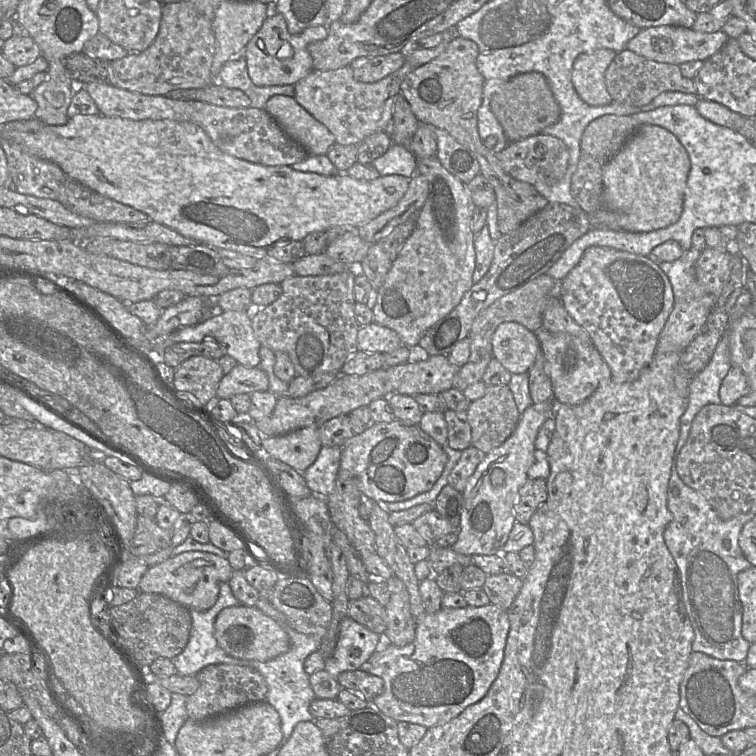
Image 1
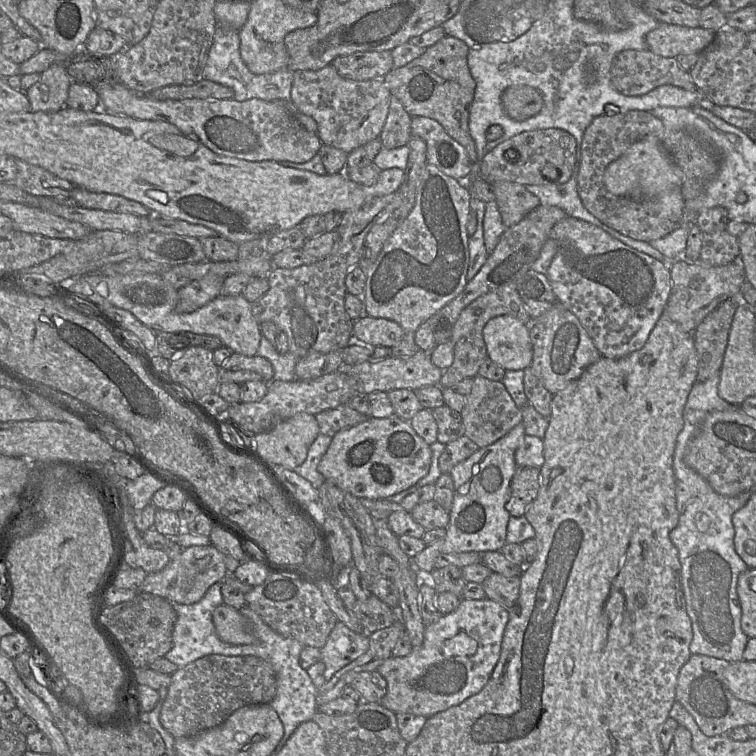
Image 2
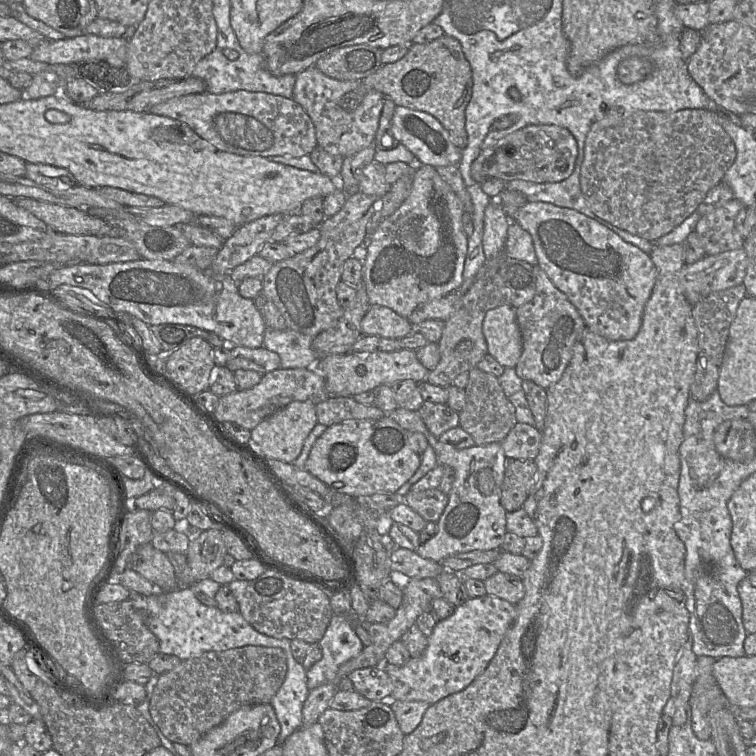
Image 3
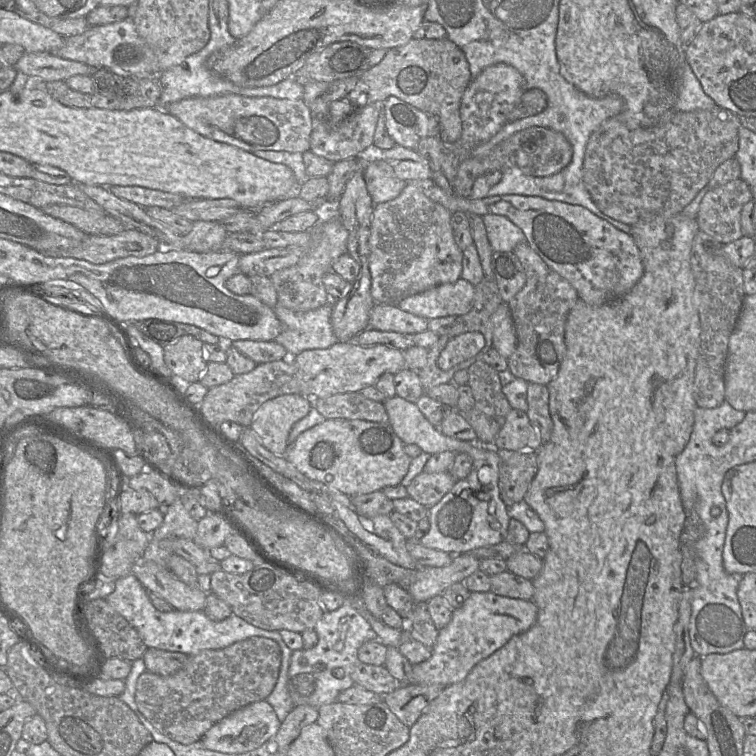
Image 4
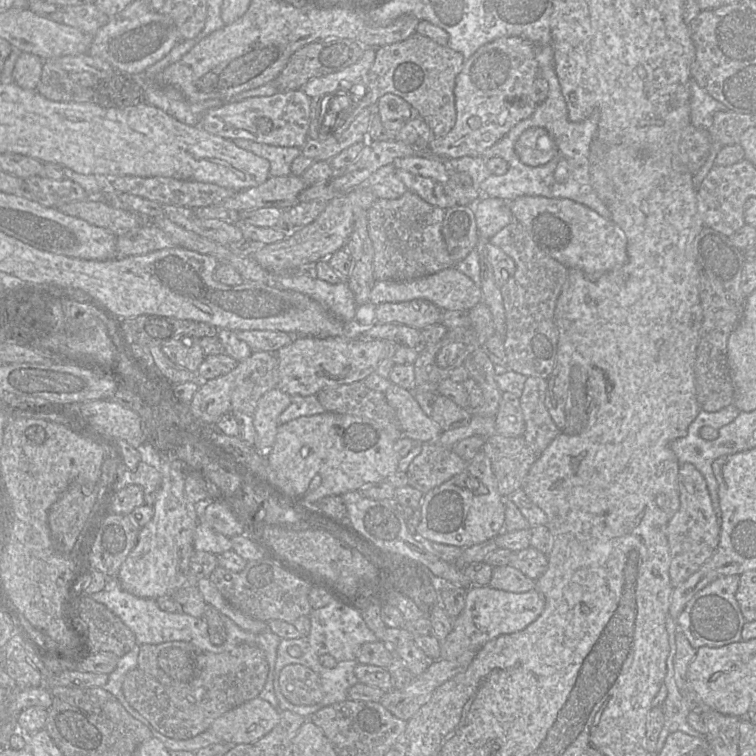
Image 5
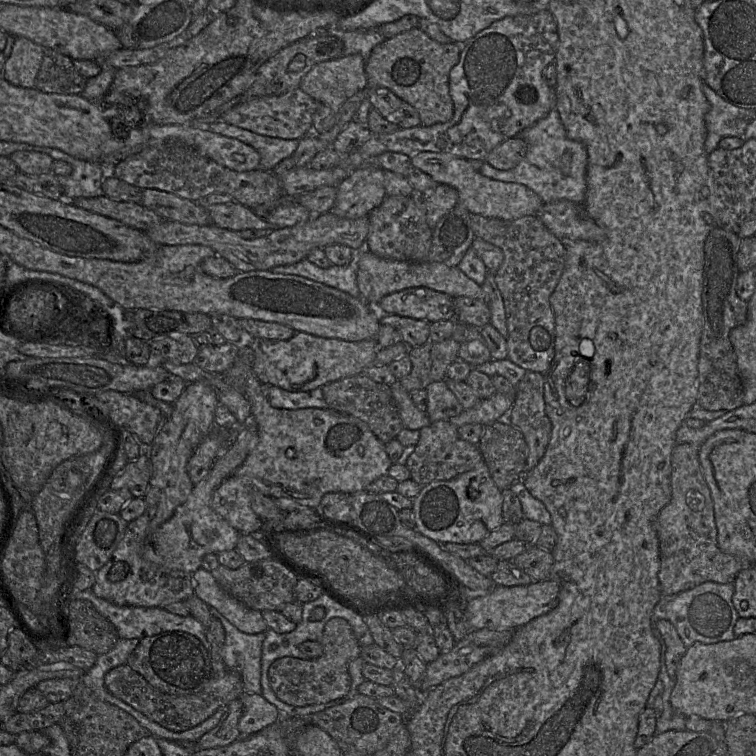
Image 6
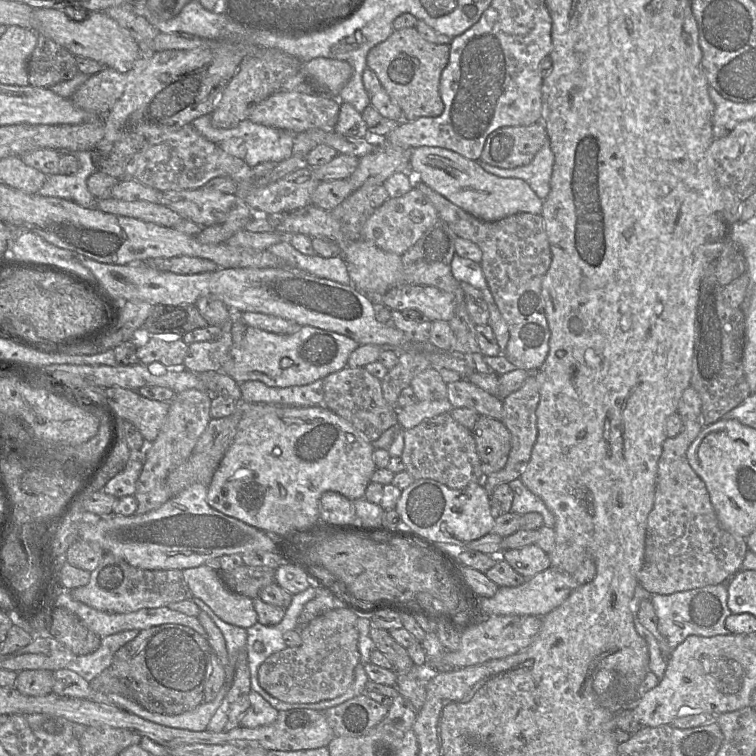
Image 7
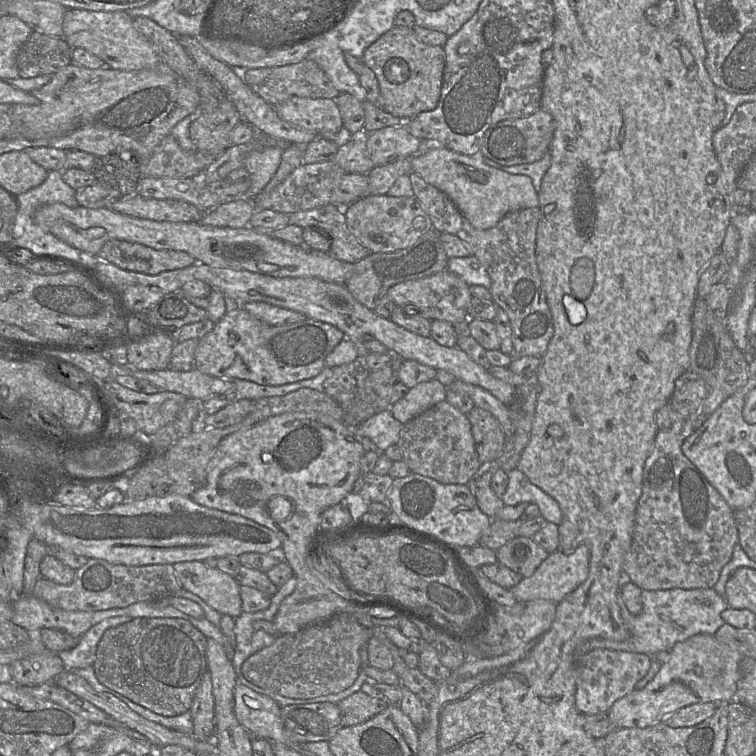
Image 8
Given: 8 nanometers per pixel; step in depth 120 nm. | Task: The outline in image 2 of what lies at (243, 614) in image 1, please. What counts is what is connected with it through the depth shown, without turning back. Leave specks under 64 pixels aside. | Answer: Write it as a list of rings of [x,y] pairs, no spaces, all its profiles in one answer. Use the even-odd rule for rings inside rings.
[[[221,604],[212,613],[212,620],[219,638],[232,645],[255,642],[252,622],[236,608]]]

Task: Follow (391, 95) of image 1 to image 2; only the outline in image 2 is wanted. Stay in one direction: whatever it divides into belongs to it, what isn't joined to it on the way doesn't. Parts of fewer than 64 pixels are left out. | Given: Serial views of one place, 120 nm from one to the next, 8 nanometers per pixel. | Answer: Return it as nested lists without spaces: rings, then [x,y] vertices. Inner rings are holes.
[[[332,65],[316,71],[295,71],[293,75],[290,102],[316,121],[317,135],[323,144],[350,153],[380,136],[391,98],[383,79],[347,80]]]

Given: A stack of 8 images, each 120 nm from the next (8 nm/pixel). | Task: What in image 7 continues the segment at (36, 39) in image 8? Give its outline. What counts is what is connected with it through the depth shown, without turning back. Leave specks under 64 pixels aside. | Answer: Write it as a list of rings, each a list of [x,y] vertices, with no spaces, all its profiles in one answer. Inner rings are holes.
[[[38,34],[37,45],[28,62],[29,84],[51,88],[71,80],[78,73],[76,57],[52,39]]]

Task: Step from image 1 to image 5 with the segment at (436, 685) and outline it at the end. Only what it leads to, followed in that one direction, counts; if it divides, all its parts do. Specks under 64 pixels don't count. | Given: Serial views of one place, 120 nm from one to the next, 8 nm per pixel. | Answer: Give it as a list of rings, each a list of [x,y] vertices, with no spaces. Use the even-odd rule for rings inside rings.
[[[486,586],[467,589],[465,607],[453,619],[453,629],[441,642],[439,659],[453,660],[466,651],[478,651],[488,641],[502,635],[525,629],[543,612],[545,600],[534,588],[528,592],[515,593]]]

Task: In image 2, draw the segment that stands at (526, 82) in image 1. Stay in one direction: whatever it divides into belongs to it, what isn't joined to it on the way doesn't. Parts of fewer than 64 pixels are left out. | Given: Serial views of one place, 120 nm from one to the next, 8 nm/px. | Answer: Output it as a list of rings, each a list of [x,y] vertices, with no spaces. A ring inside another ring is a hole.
[[[517,84],[506,88],[501,100],[506,114],[517,121],[536,115],[544,104],[541,92],[527,84]]]

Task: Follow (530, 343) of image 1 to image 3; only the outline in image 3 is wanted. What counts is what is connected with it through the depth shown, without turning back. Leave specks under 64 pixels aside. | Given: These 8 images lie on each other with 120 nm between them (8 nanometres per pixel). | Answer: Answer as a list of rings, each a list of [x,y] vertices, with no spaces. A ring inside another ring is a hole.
[[[503,305],[489,310],[483,320],[488,353],[503,367],[515,368],[522,354],[522,336],[515,308]]]

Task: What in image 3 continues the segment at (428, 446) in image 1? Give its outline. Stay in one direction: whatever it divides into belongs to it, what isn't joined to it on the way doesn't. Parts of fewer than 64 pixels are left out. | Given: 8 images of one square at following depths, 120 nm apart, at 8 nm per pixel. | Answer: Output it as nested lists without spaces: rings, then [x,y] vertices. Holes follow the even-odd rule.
[[[390,416],[333,424],[315,441],[304,470],[331,489],[353,497],[396,493],[417,471],[421,456],[412,449],[409,431]]]

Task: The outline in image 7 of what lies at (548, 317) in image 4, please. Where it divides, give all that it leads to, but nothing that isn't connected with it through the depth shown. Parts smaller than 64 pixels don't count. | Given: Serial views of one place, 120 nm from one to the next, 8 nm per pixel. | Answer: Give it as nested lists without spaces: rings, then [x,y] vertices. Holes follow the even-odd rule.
[[[420,180],[414,181],[414,187],[431,201],[439,219],[458,237],[470,240],[481,249],[482,271],[509,330],[509,341],[501,354],[519,369],[537,371],[547,357],[550,339],[541,291],[552,253],[542,215],[523,212],[486,222],[453,204]]]

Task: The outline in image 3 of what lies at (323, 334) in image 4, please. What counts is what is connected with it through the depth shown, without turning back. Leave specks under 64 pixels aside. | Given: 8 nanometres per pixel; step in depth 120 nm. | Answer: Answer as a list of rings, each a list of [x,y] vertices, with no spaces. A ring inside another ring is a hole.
[[[266,328],[263,347],[280,356],[280,368],[305,368],[313,370],[318,355],[312,349],[314,337],[291,329],[275,330]]]

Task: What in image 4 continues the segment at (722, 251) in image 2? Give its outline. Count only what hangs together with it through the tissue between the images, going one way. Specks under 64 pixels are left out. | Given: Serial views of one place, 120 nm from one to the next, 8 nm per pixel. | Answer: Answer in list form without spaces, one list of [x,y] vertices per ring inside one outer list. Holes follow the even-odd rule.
[[[741,178],[709,190],[703,197],[697,214],[699,229],[712,236],[721,244],[733,242],[743,236],[740,213],[743,206],[753,200],[748,184]]]

